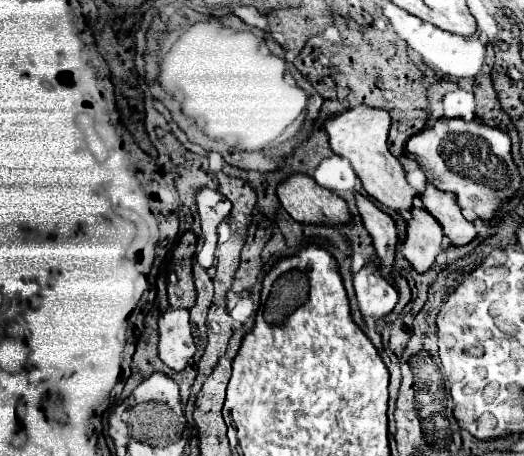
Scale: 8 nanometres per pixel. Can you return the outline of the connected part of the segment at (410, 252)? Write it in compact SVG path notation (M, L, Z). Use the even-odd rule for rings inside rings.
M415 207L411 211L411 219L407 221L407 237L403 239L401 249L417 273L431 269L441 251L443 237L441 225L427 209Z

